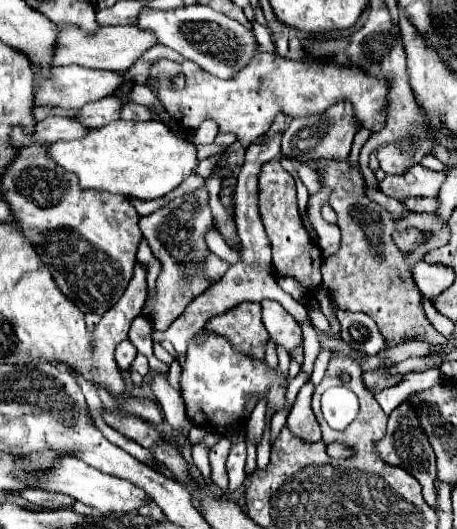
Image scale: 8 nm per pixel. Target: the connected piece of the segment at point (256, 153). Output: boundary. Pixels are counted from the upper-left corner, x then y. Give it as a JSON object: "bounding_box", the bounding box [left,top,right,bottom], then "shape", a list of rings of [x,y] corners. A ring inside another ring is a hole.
{"bounding_box":[153,135,307,355],"shape":[[[275,135],[273,139],[269,139],[267,143],[251,143],[245,149],[245,161],[243,167],[237,175],[237,183],[235,183],[235,221],[237,221],[237,231],[243,243],[243,253],[241,253],[241,261],[233,267],[229,267],[229,271],[215,283],[211,285],[201,297],[197,297],[187,309],[185,313],[173,321],[173,325],[165,331],[165,333],[157,333],[153,331],[153,341],[171,341],[175,351],[179,355],[185,355],[185,345],[189,341],[189,337],[193,337],[193,333],[201,331],[205,327],[205,323],[211,317],[217,317],[245,301],[263,301],[263,299],[275,299],[279,301],[297,321],[307,321],[307,309],[303,303],[297,303],[291,295],[287,295],[275,281],[275,277],[267,271],[271,265],[271,243],[267,239],[265,227],[261,223],[261,215],[259,215],[259,203],[257,203],[257,191],[259,191],[259,173],[261,167],[265,163],[269,163],[273,157],[277,157],[281,151],[281,135]]]}

